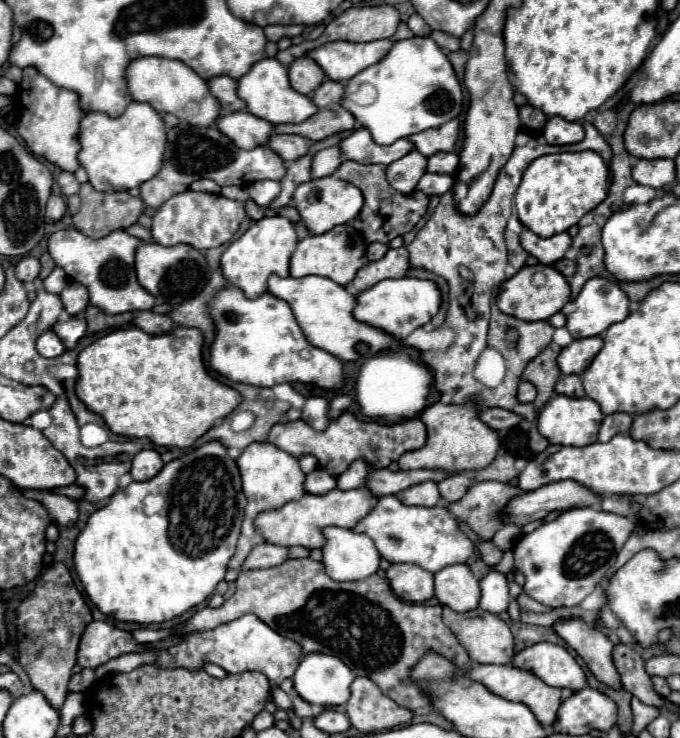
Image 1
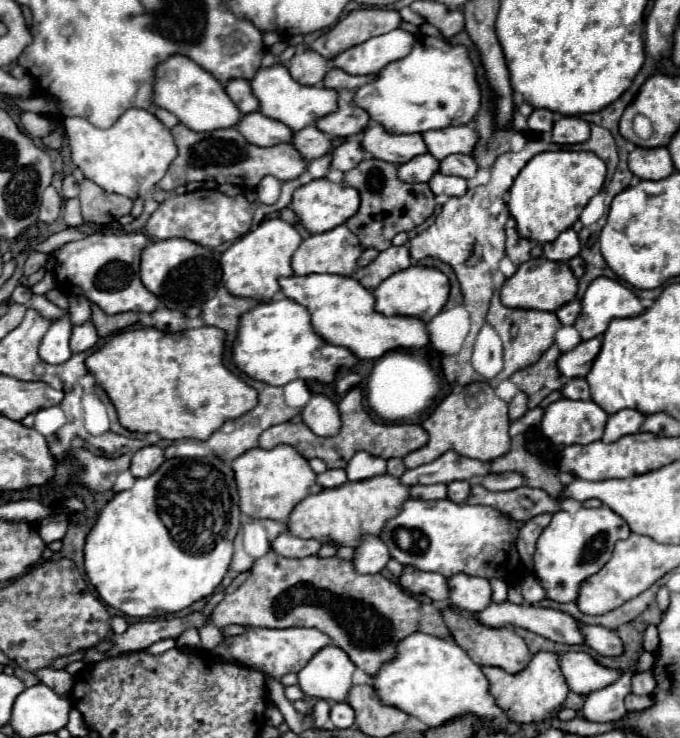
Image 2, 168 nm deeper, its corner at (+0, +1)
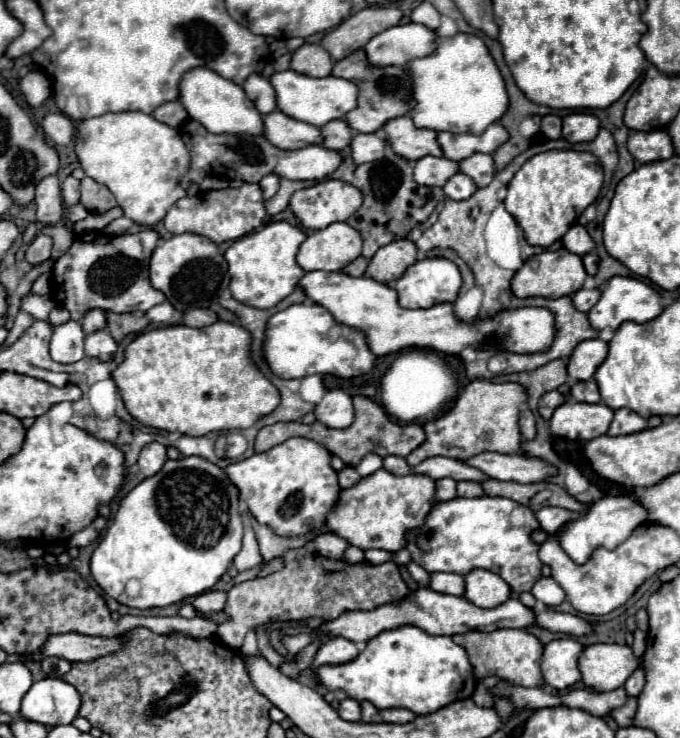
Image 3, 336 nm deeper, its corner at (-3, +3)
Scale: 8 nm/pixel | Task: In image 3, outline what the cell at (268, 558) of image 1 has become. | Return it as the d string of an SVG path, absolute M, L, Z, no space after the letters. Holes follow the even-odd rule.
M331 532L317 534L311 542L313 542L313 546L315 546L317 554L327 556L327 558L343 558L345 548L349 546L343 538L339 538L337 534L331 534Z

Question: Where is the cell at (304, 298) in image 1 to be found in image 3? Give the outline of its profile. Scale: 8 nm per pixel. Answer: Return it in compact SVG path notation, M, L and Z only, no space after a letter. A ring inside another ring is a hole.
M307 272L301 280L299 280L301 290L305 290L305 296L309 300L313 300L315 304L327 308L333 318L337 318L337 322L345 324L345 326L353 326L355 330L361 330L361 334L365 334L365 340L369 342L369 350L375 356L385 356L385 354L393 354L399 352L403 348L431 348L437 352L445 352L445 354L459 354L463 348L471 346L471 348L479 348L479 350L511 350L511 352L519 352L519 354L531 354L531 352L541 352L547 350L551 346L553 334L555 334L555 326L553 326L553 314L545 308L519 308L519 310L505 310L501 314L497 314L491 320L481 320L477 324L463 324L453 316L451 304L439 304L427 310L407 310L401 308L397 304L397 292L387 286L381 284L373 278L353 278L345 272Z

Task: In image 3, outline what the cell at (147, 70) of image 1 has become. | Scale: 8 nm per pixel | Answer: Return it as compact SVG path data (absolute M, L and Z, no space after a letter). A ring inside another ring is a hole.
M209 68L187 70L179 82L179 102L187 114L213 134L263 134L263 120L243 88Z

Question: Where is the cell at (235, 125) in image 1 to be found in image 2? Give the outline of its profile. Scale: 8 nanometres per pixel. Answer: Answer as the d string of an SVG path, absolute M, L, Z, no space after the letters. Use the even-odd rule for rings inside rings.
M262 112L244 114L236 128L246 136L246 140L250 140L250 144L258 144L266 148L282 142L292 142L294 136L294 132L286 124L264 116Z

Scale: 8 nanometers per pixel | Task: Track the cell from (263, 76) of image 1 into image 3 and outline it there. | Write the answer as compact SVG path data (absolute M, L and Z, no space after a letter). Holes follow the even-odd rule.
M295 70L275 72L269 82L277 94L277 108L293 120L313 124L321 128L323 124L343 118L349 110L357 106L357 86L345 78L325 76L325 78L309 78L305 74L297 74Z

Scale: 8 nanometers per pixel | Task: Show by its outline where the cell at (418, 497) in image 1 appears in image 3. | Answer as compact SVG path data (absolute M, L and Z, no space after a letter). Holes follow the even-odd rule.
M441 478L435 482L435 500L453 500L455 498L455 486L457 482L453 478Z

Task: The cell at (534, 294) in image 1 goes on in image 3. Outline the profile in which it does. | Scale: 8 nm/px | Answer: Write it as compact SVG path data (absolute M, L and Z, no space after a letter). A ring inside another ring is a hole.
M565 248L559 250L545 250L541 254L531 256L529 260L525 260L523 268L515 272L513 280L511 280L511 292L517 298L531 298L531 296L543 296L543 298L563 298L563 296L571 296L577 290L581 290L583 280L587 278L581 256L567 252Z

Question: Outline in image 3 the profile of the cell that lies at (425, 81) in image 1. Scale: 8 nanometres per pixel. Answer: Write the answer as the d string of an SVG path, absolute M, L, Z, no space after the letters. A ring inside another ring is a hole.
M455 34L451 38L437 38L435 40L435 52L427 54L425 58L415 58L407 64L405 70L409 70L409 78L413 78L413 94L409 100L415 102L411 110L413 124L417 128L429 128L435 132L455 132L455 134L481 134L489 124L497 122L509 106L507 90L501 78L501 72L497 70L487 46L483 40L475 34Z

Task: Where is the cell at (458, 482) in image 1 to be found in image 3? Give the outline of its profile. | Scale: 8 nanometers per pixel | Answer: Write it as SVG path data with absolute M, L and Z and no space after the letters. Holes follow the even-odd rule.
M457 482L457 496L461 498L477 498L483 494L479 482Z

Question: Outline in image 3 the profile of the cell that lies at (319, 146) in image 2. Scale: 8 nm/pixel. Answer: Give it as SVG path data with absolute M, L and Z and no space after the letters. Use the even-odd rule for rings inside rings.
M331 120L321 128L321 136L323 136L323 142L321 142L323 148L339 152L345 146L349 146L353 132L345 120Z

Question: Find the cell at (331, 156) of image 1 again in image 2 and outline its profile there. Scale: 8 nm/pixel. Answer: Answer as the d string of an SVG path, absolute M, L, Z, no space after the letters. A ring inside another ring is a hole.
M346 140L346 142L340 144L332 154L334 154L334 158L332 158L332 168L342 170L342 172L348 172L350 168L358 166L358 164L364 160L364 156L366 156L360 140Z

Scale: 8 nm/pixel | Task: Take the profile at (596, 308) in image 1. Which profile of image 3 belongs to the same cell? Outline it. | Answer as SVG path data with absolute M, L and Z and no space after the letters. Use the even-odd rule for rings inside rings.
M617 276L617 278L611 278L609 282L603 284L601 288L601 298L599 302L593 306L593 310L587 312L589 316L589 324L601 332L603 328L611 328L615 330L621 322L627 322L627 320L633 320L633 322L649 322L653 318L657 318L661 314L661 298L657 294L655 288L647 286L645 282L641 280L635 280L635 278L627 278L627 276Z

